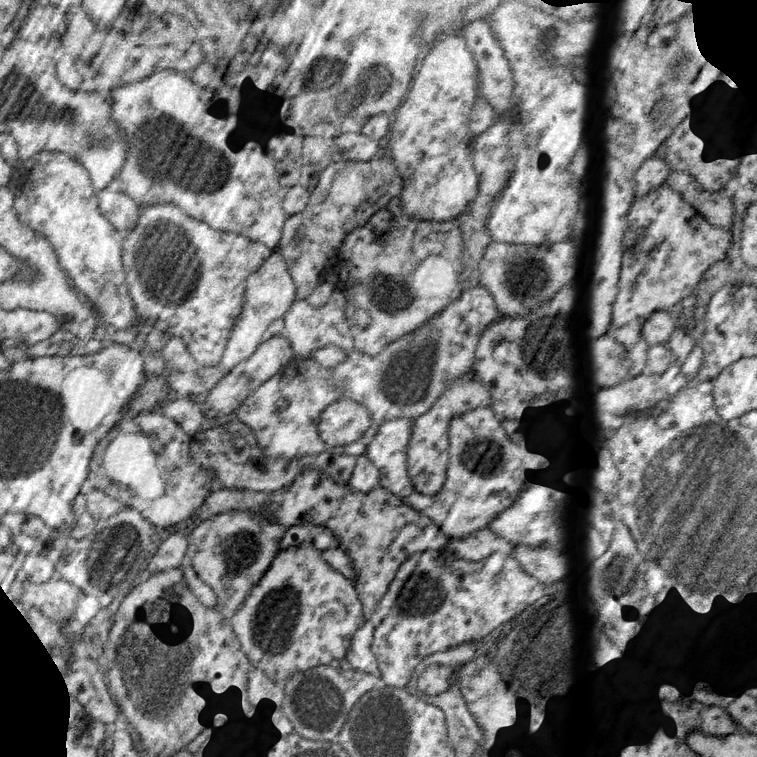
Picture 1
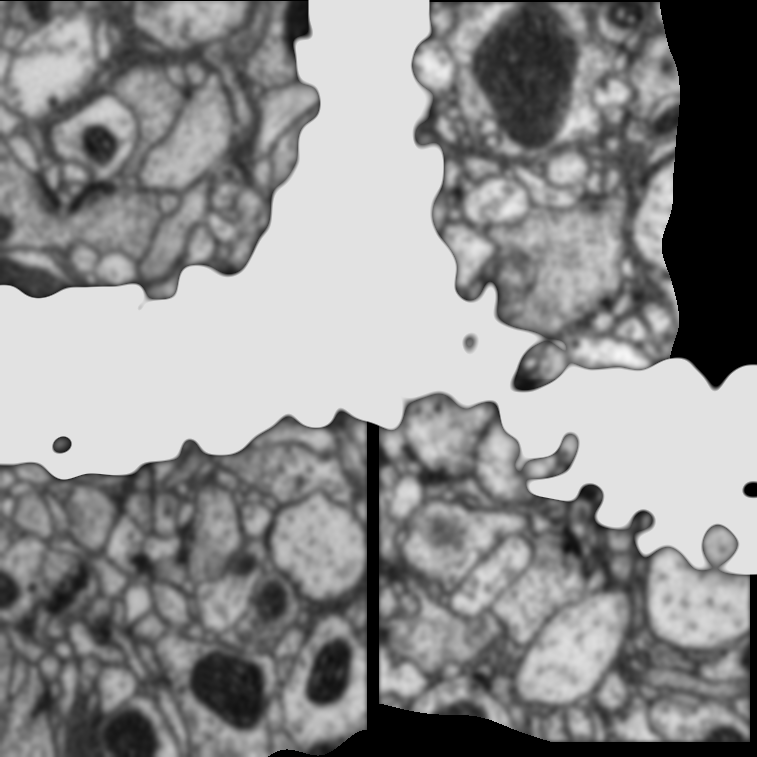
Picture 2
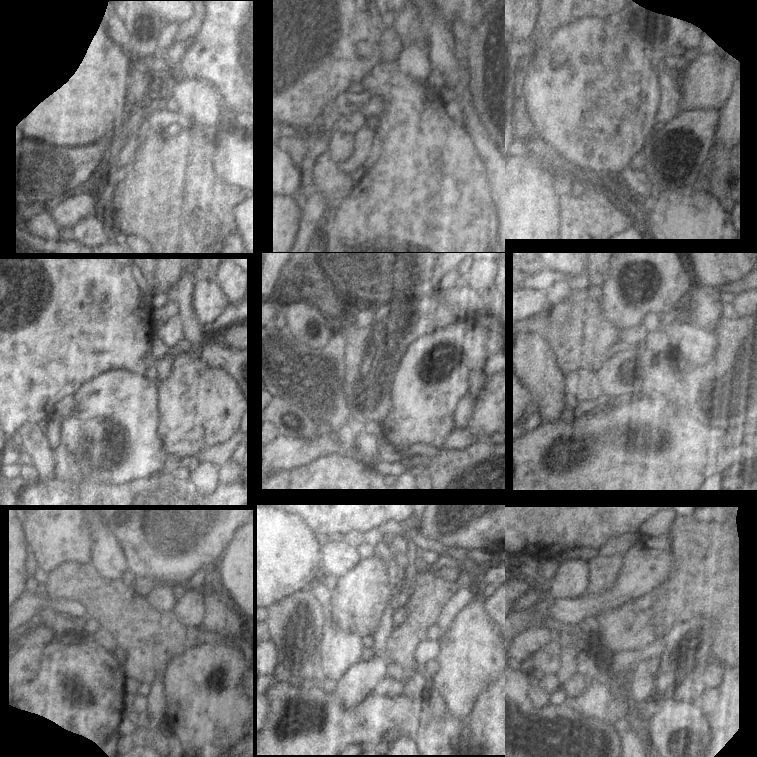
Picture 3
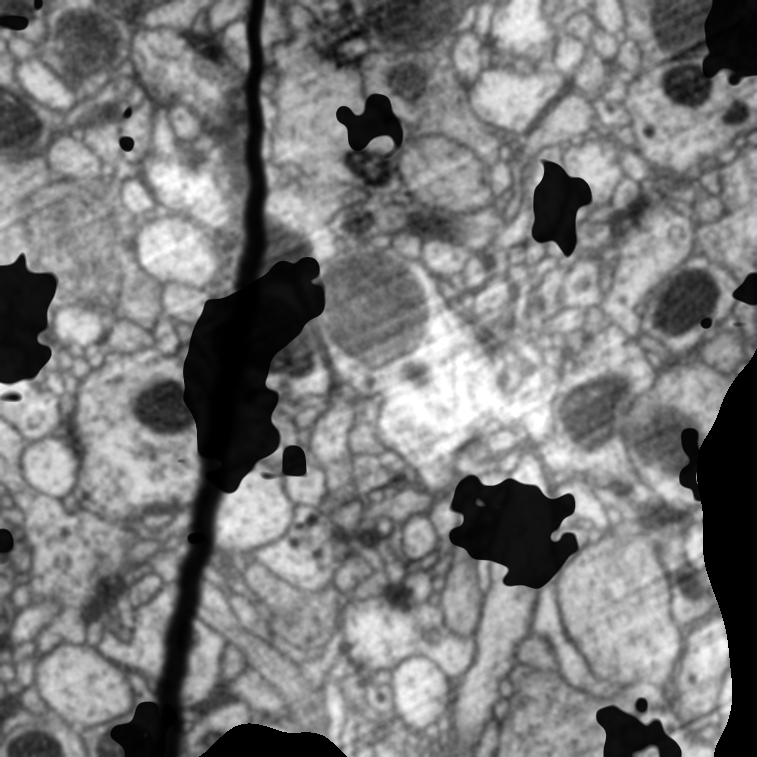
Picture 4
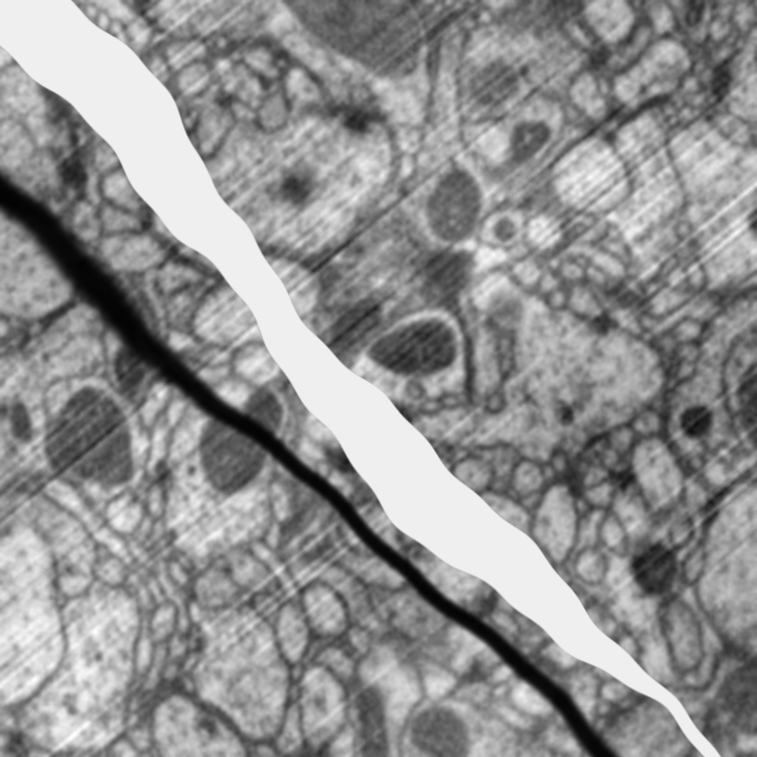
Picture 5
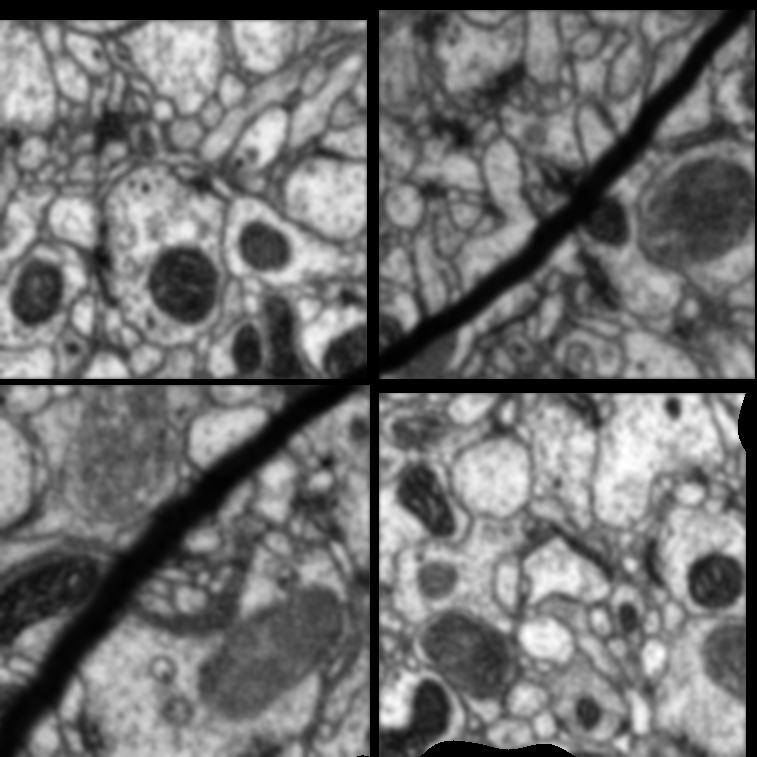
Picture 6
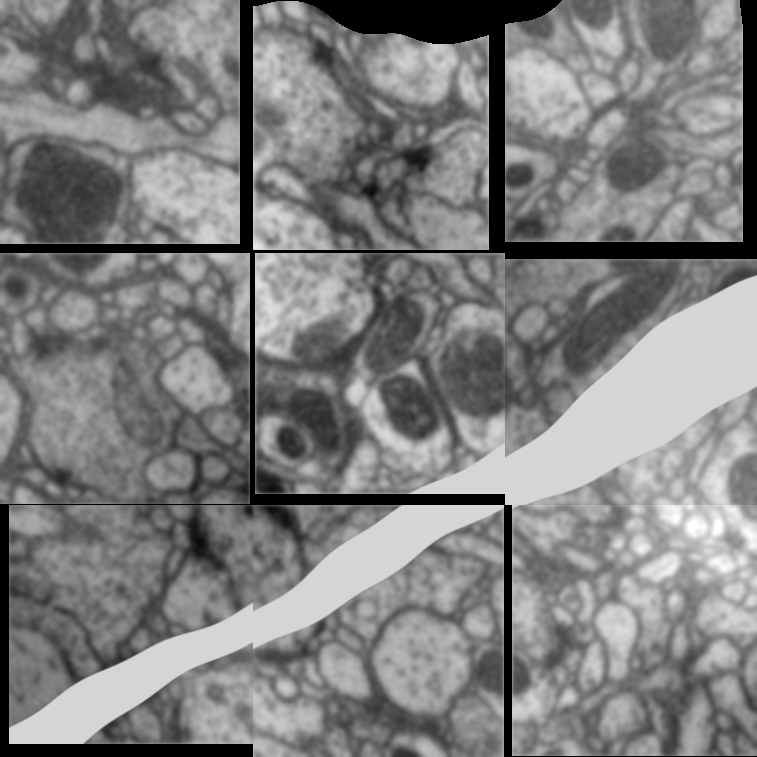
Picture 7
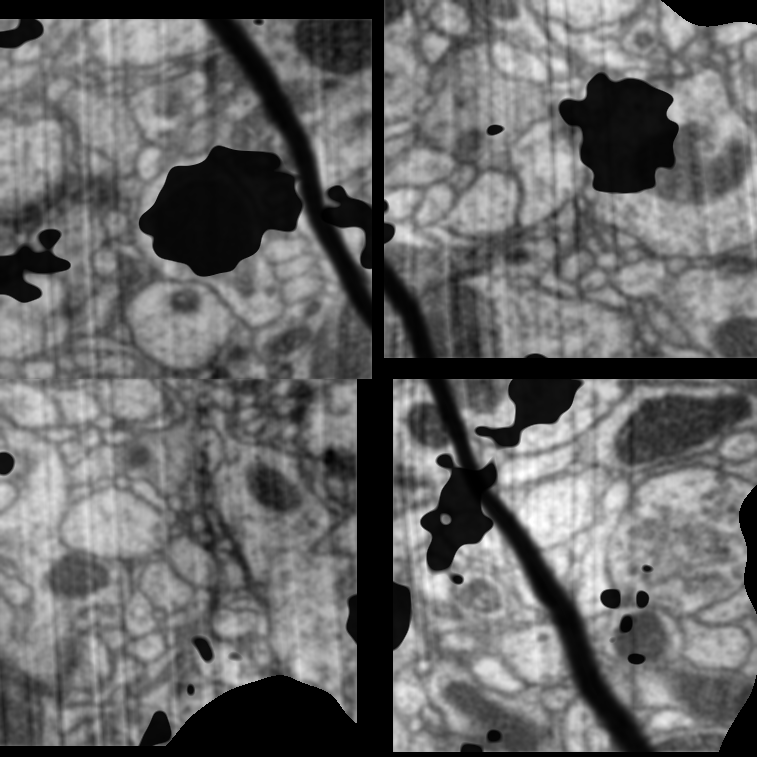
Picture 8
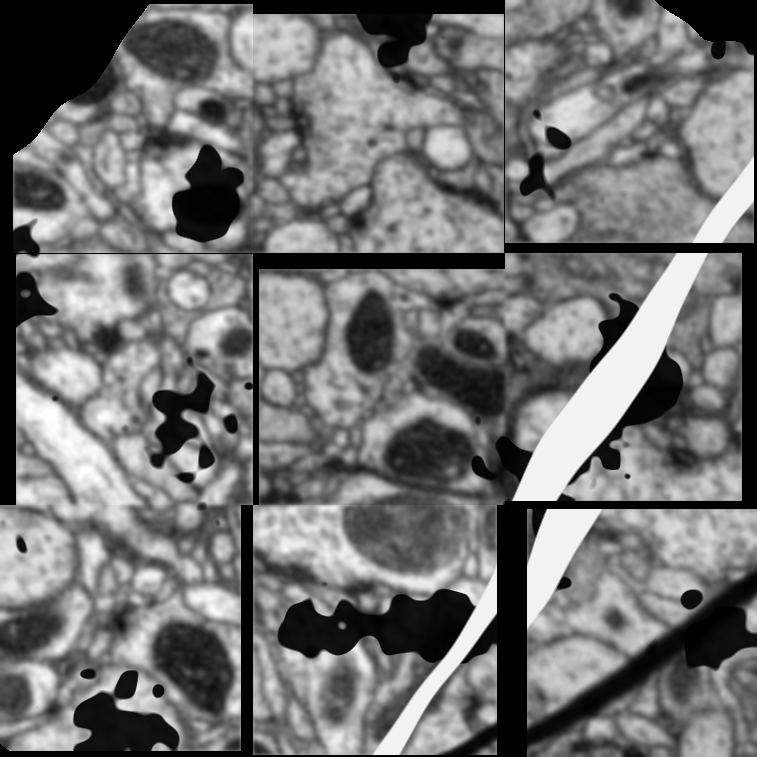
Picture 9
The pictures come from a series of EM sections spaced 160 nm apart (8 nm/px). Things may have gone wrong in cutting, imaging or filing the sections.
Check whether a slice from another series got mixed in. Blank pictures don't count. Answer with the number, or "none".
1

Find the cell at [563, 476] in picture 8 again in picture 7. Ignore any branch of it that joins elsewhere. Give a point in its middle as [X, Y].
[452, 236]

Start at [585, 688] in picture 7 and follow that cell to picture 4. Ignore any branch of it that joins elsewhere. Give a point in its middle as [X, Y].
[420, 539]

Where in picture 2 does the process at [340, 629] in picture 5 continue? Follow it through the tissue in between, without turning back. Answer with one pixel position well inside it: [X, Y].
[407, 492]

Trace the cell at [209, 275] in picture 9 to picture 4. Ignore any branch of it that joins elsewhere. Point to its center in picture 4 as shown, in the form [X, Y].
[304, 619]

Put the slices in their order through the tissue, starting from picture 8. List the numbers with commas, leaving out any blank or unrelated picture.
8, 3, 2, 7, 9, 4, 6, 5

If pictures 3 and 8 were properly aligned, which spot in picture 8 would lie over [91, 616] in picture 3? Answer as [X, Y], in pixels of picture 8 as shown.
[88, 160]

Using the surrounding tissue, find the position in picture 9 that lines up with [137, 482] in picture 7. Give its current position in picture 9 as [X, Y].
[566, 208]

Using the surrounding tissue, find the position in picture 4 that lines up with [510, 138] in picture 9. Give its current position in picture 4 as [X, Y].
[36, 403]

